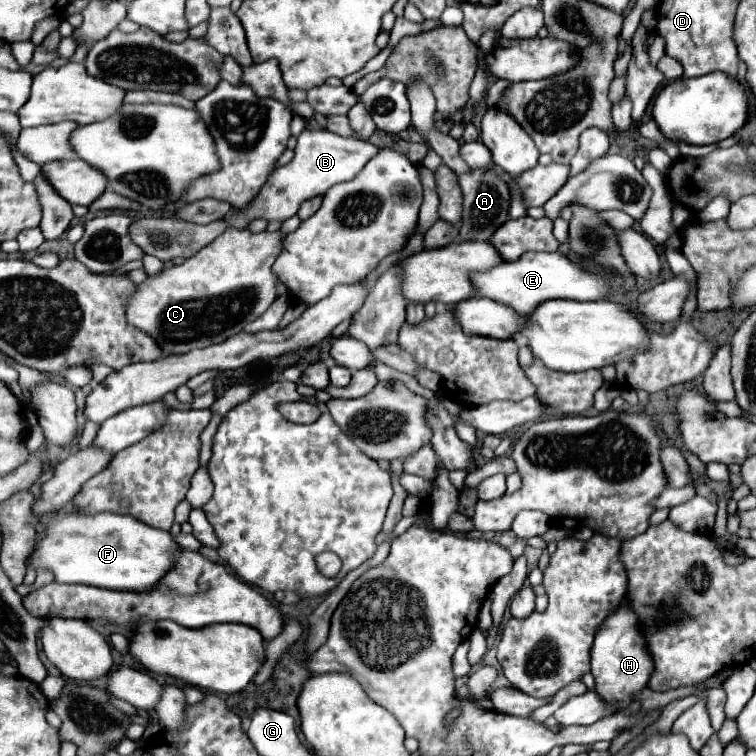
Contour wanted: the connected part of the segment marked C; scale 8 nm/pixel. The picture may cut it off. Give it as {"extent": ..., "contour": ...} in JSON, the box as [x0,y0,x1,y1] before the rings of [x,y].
{"extent":[128,227,282,355],"contour":[[[248,227],[226,229],[226,233],[216,237],[210,245],[206,245],[194,257],[186,259],[182,265],[166,267],[160,275],[148,277],[144,283],[140,283],[136,295],[128,299],[128,323],[150,333],[162,347],[164,355],[186,353],[194,347],[206,347],[212,343],[220,343],[230,335],[236,335],[238,331],[242,331],[244,323],[258,319],[278,297],[276,285],[280,283],[280,279],[272,271],[272,265],[274,259],[282,253],[282,241],[282,231],[252,233]]]}

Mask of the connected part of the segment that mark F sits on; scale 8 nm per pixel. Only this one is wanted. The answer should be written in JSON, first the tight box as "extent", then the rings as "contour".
{"extent":[26,511,180,591],"contour":[[[56,511],[48,515],[46,531],[36,539],[34,551],[28,557],[26,565],[32,567],[34,571],[38,569],[50,571],[56,583],[82,583],[82,585],[94,585],[104,589],[120,589],[120,591],[150,591],[160,581],[160,577],[170,569],[178,549],[180,547],[174,543],[170,533],[152,529],[136,521],[132,515],[108,513],[108,511],[96,515]]]}

